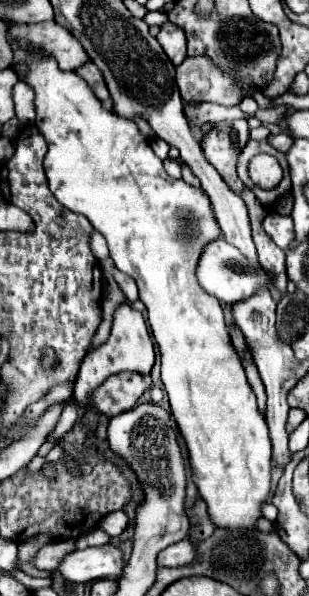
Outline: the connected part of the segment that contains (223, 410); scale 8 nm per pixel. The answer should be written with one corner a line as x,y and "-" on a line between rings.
36,59
34,63
26,65
28,67
28,75
26,75
26,83
36,91
36,125
40,129
40,133
46,137
48,141
48,153
44,157
44,169
46,169
46,177
48,177
48,183
50,183
50,191
54,193
54,197
70,211
74,213
80,213
80,215
86,215
86,219
92,223
92,227
96,231
100,231
108,243
108,249
110,249
110,257
114,259
116,267
120,271
124,271
126,275
130,275
138,289
140,289
140,301
146,305
146,311
148,311
148,323
150,323
150,329
152,329
152,335
158,343
158,349
160,349
160,355
162,355
162,383
164,383
164,389
170,397
170,413
178,425
178,431
186,443
186,449
188,449
188,457
190,457
190,467
192,467
192,479
202,495
202,499
206,501
208,505
208,515
214,523
214,527
218,529
256,529
256,523
262,519
262,507
264,503
268,501
270,497
270,471
272,471
272,457
270,457
270,437
268,437
268,427
266,427
266,419
264,415
258,411
258,405
256,405
256,395
250,387
250,383
246,381
246,375
244,375
244,369
242,369
242,363
240,363
240,357
230,341
230,333
224,325
224,317
222,317
222,307
218,303
218,299
214,299
212,295
208,295
206,291
202,291
202,287
198,285
196,281
196,263
198,263
198,257
204,249
206,243
214,241
218,235
220,235
220,229
218,229
218,223
216,219
212,217
212,207
210,207
210,199
208,195
202,191
202,189
196,189
196,187
190,187
188,183
184,181
176,181
172,179
166,171
164,171
164,165
162,165
162,159
156,157
156,153
152,151
150,143
140,135
136,123
132,123
130,119
122,119
118,117
116,113
112,111
106,111
102,107
102,103
92,95
90,87
84,83
82,77
74,75
74,71
60,71
58,65
54,63
54,59

